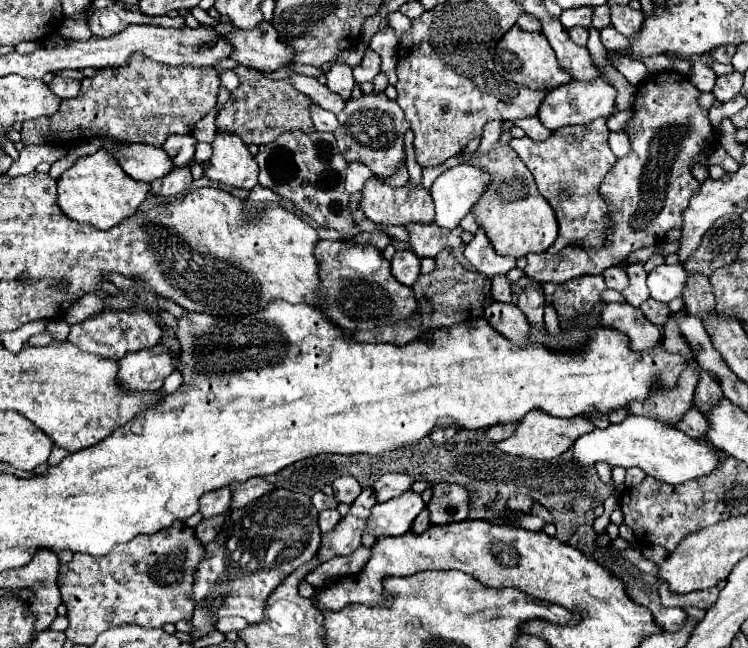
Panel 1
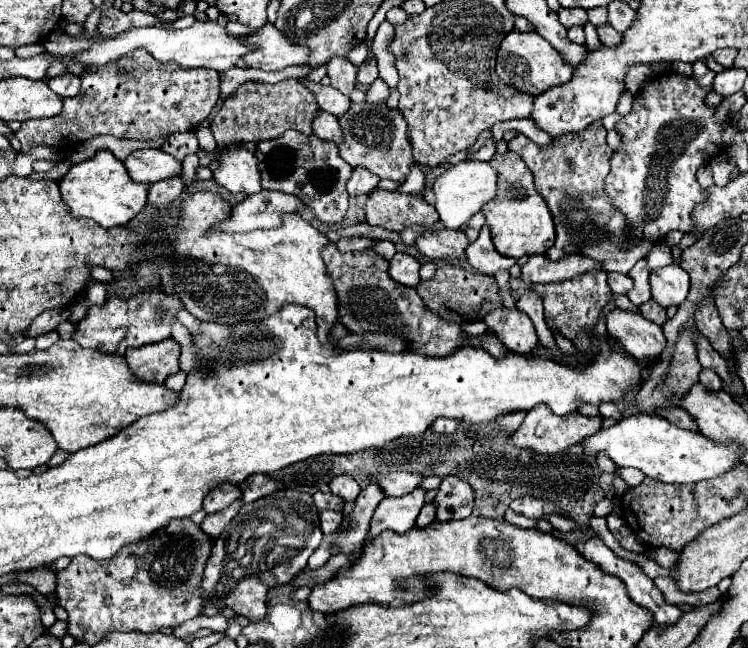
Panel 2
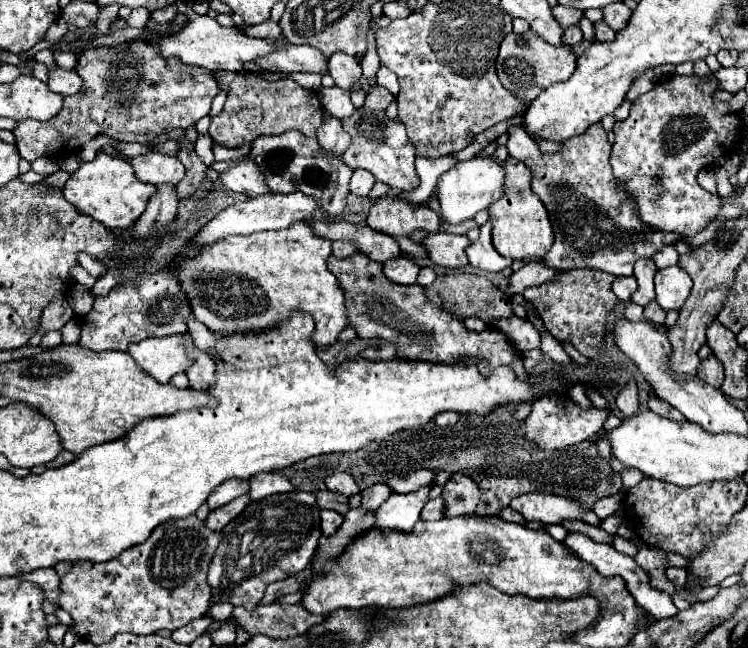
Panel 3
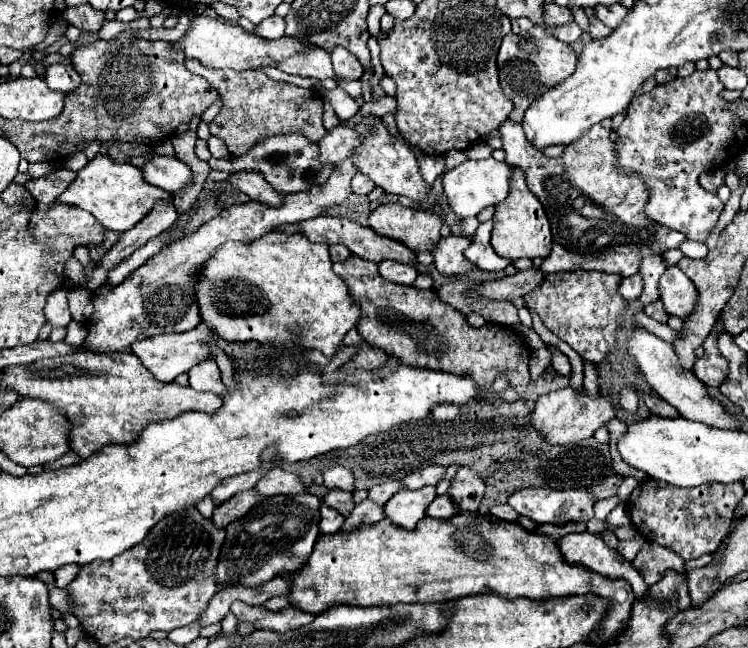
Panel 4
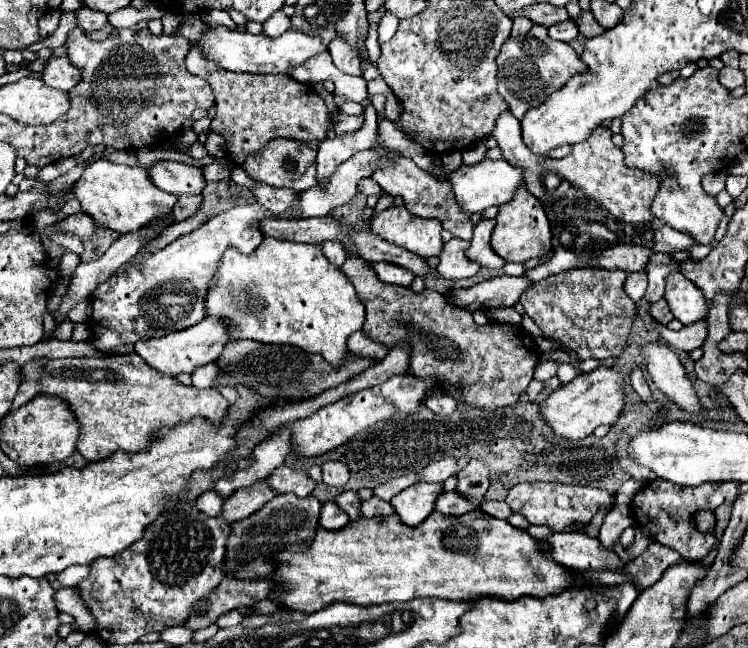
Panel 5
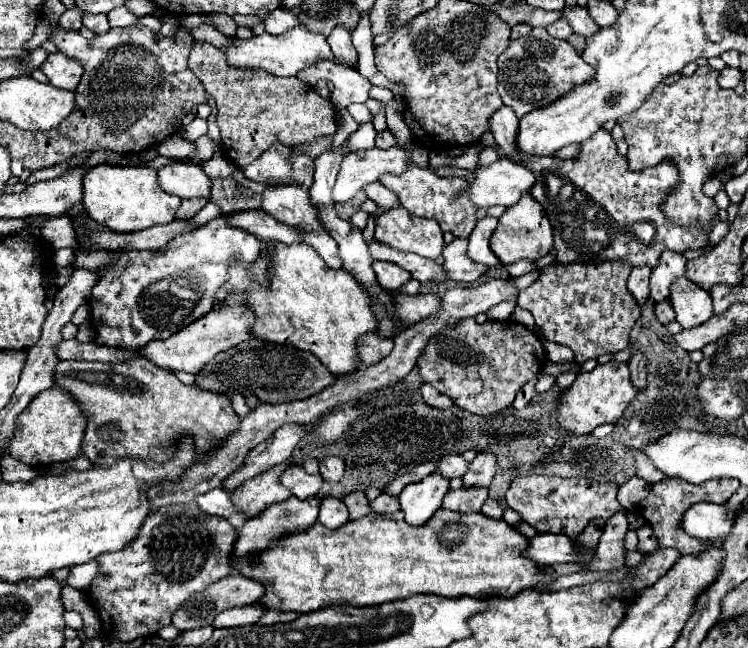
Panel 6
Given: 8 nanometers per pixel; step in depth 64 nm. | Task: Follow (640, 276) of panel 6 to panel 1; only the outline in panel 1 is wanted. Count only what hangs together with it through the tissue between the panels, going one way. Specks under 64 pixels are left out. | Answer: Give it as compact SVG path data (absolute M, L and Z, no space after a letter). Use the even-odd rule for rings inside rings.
M610 266L610 268L606 268L602 272L602 276L604 276L606 286L612 288L612 290L622 292L628 286L628 276L626 276L626 272L624 272L622 266Z

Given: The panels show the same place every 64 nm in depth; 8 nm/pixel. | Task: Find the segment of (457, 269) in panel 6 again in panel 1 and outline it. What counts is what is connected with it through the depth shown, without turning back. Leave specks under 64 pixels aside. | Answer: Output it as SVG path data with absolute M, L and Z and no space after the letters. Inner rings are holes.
M406 224L406 230L408 230L408 244L418 258L422 256L434 258L440 250L444 248L454 250L462 244L460 240L462 228L444 230L438 228L436 224Z

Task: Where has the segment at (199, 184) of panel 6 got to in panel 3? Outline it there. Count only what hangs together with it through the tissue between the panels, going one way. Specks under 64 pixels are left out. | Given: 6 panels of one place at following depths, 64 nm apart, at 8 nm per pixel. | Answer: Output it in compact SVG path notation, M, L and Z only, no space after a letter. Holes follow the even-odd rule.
M148 152L128 160L140 182L150 184L178 184L184 178L184 166L178 158L160 152Z

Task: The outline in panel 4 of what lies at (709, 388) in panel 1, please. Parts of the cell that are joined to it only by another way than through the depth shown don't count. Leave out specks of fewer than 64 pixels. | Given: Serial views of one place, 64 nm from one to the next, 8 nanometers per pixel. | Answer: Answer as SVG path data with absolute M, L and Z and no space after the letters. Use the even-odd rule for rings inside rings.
M718 320L716 326L712 328L710 336L702 344L706 354L702 358L698 358L698 364L694 364L694 368L692 368L692 372L698 376L698 380L702 380L706 386L716 386L716 388L724 382L724 378L728 374L728 364L716 348L716 332L722 332L722 330L724 330L724 326Z

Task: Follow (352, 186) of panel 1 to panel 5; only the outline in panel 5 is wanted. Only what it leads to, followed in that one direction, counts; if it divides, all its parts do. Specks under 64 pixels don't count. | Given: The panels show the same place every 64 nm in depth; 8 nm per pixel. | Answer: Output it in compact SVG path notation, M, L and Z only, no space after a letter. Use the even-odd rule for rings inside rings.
M362 178L358 182L358 192L362 192L364 196L370 196L370 194L378 194L378 196L384 196L382 188L372 180L372 178Z

